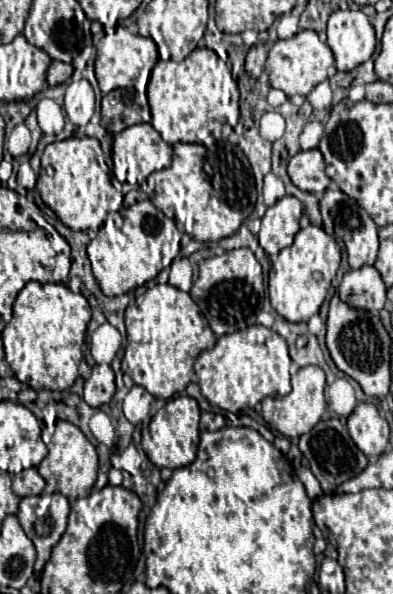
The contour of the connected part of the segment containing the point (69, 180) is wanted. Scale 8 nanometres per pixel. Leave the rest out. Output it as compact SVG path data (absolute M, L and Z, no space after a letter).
M70 137L50 143L42 153L41 168L46 175L38 175L36 190L45 205L72 231L98 231L106 217L122 207L122 193L110 183L110 169L98 139Z

